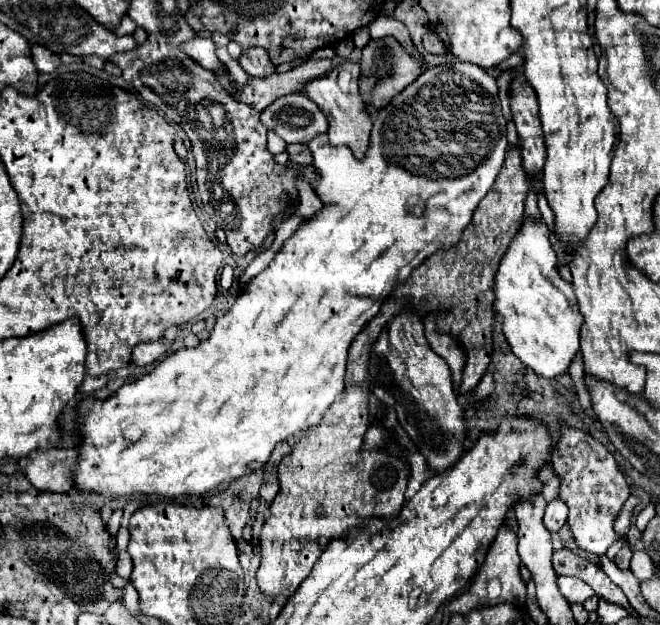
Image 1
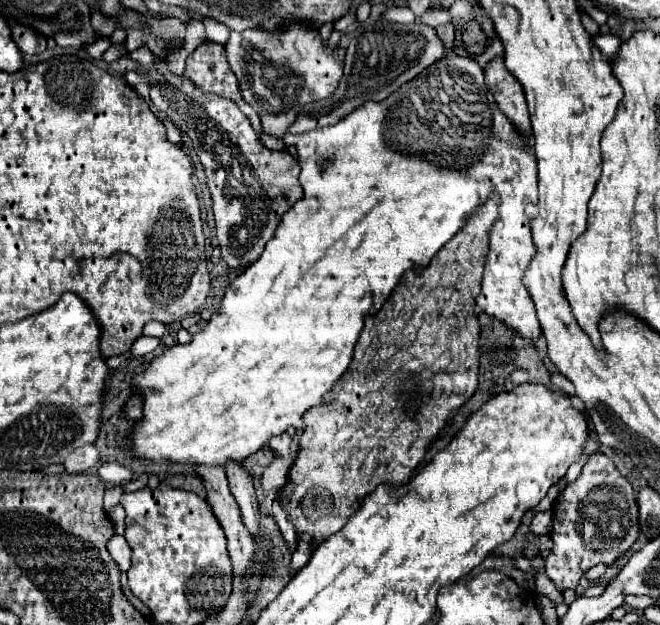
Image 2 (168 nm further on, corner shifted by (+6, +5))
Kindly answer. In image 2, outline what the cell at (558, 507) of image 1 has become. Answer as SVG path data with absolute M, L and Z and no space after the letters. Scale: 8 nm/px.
M552 511L536 513L534 519L532 519L532 523L530 523L530 531L536 533L536 535L548 535L552 523L554 523L554 513Z

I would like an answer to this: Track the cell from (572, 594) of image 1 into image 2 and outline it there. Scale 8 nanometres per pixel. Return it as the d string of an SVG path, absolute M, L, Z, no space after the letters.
M600 451L588 457L576 481L566 483L566 489L554 503L554 515L556 523L550 533L554 547L544 559L544 571L558 591L576 589L578 579L598 563L612 565L640 535L634 489L628 479L618 473L612 459Z

